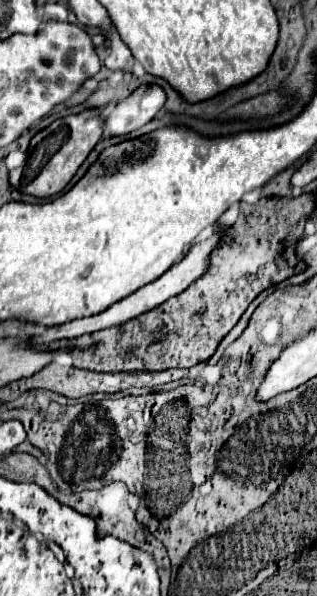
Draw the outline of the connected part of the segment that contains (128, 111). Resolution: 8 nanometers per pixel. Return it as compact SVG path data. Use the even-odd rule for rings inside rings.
M141 85L129 97L115 103L105 113L105 135L127 135L151 121L165 105L165 89L161 85Z

